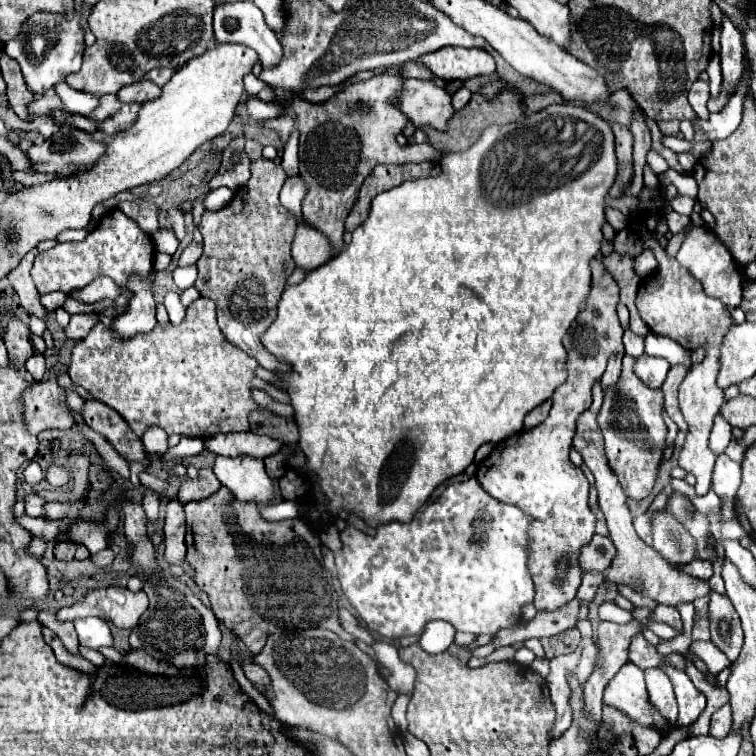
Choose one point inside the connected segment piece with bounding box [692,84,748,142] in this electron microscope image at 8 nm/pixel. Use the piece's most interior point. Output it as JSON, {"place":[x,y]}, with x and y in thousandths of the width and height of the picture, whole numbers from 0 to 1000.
{"place":[952,165]}

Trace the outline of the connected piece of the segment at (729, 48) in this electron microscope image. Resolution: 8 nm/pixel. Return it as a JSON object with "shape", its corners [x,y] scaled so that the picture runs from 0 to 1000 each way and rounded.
{"shape":[[[955,21],[955,56],[952,56],[952,85],[955,85],[955,111],[968,116],[979,108],[984,90],[987,90],[987,66],[984,53],[974,34]]]}

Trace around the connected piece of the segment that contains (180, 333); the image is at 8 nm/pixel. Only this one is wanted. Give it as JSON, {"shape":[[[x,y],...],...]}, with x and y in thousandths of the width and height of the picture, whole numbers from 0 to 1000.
{"shape":[[[262,394],[251,402],[238,431],[209,431],[196,442],[177,444],[175,450],[153,450],[143,431],[127,426],[111,450],[95,463],[93,500],[124,521],[127,529],[151,540],[172,566],[188,577],[196,561],[214,563],[225,577],[259,577],[280,579],[286,574],[304,574],[331,569],[328,550],[336,542],[352,542],[333,526],[331,503],[339,497],[344,481],[320,463],[302,455],[286,429],[286,402],[278,394]]]}

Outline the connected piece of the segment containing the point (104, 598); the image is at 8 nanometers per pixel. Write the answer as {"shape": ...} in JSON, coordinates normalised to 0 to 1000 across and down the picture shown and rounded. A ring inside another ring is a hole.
{"shape":[[[130,778],[122,780],[108,796],[77,807],[74,820],[87,823],[98,820],[101,815],[132,815],[138,820],[148,820],[159,831],[177,831],[193,804],[196,788],[188,780],[175,783],[169,778]]]}

